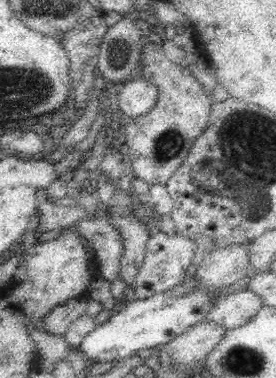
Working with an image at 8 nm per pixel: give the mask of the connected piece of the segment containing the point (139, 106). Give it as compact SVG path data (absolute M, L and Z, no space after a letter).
M138 76L124 82L117 95L118 118L130 119L147 114L156 103L158 88Z

